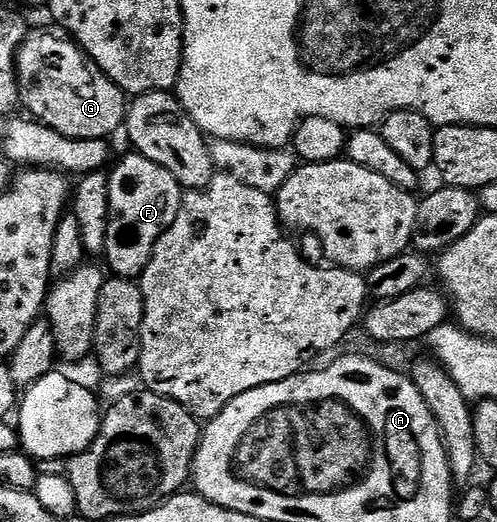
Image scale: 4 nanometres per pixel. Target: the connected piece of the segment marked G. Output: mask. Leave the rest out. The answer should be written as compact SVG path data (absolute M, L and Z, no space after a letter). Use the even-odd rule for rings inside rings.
M33 31L25 37L16 56L16 75L21 105L27 107L39 123L47 125L64 137L75 140L101 140L123 127L127 119L127 95L85 53L79 44L66 36Z

